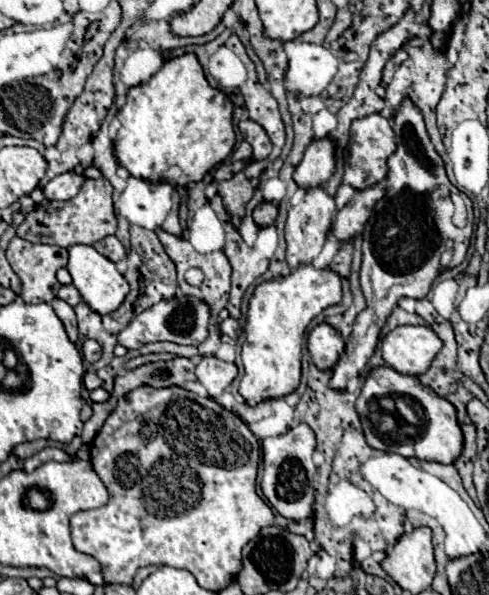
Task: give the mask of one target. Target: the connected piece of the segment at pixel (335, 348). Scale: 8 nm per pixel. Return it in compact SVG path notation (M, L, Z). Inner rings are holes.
M319 323L309 333L309 339L307 339L309 355L313 363L323 371L331 369L339 361L339 357L343 355L343 347L345 347L345 341L341 333L327 323Z

